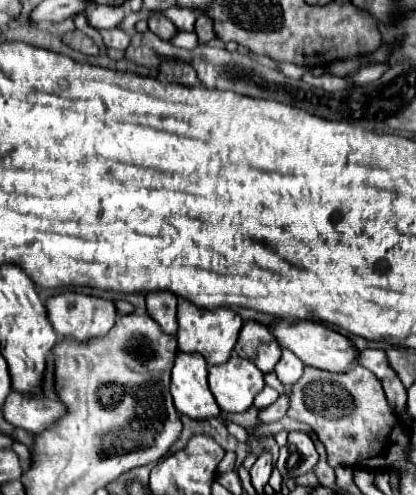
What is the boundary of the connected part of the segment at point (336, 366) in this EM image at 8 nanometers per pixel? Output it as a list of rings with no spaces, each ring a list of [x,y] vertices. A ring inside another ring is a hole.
[[[282,318],[282,320],[276,320],[270,328],[280,348],[288,348],[290,352],[294,352],[304,362],[304,366],[320,368],[328,372],[348,372],[356,364],[356,348],[350,344],[350,340],[324,324],[318,324],[314,320],[288,322]]]

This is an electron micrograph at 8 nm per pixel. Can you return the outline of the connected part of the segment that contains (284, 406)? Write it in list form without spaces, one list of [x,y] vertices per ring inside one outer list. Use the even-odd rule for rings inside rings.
[[[292,386],[286,388],[286,392],[280,394],[280,398],[278,398],[272,406],[260,410],[260,412],[258,412],[258,420],[260,420],[260,422],[278,422],[278,420],[286,414],[286,410],[288,410],[290,392],[292,392]]]

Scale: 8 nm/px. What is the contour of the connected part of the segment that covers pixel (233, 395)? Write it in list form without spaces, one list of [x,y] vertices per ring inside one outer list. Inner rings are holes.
[[[234,354],[226,364],[210,366],[208,384],[224,412],[244,412],[264,388],[264,374],[252,362]]]

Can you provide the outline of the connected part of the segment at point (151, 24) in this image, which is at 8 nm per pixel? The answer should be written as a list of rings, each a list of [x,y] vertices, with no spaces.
[[[152,12],[152,14],[148,16],[148,28],[150,28],[156,36],[160,36],[162,40],[170,38],[170,34],[174,34],[174,30],[176,30],[176,26],[174,26],[164,14],[160,14],[160,12]]]

